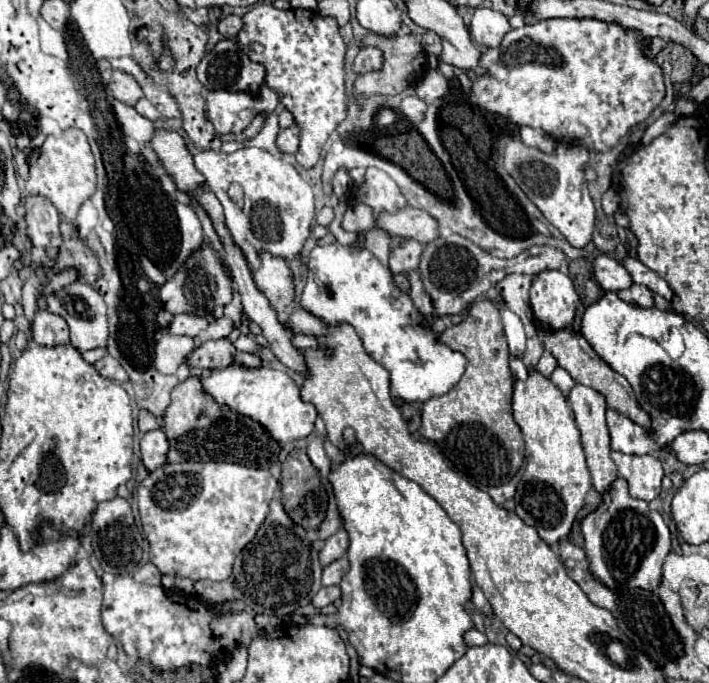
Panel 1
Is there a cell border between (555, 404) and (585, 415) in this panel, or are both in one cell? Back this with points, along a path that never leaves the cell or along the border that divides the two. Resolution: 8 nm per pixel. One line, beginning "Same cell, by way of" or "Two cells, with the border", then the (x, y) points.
Two cells, with the border (567, 397), (576, 426), (581, 434), (581, 443), (592, 477), (593, 487)

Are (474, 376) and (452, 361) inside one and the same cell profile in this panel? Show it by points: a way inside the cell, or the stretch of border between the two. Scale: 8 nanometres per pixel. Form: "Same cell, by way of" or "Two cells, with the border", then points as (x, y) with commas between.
Two cells, with the border (435, 397), (447, 394), (462, 379), (467, 364), (466, 357), (461, 352), (452, 350), (450, 346), (441, 341), (442, 332), (448, 327), (448, 324)

